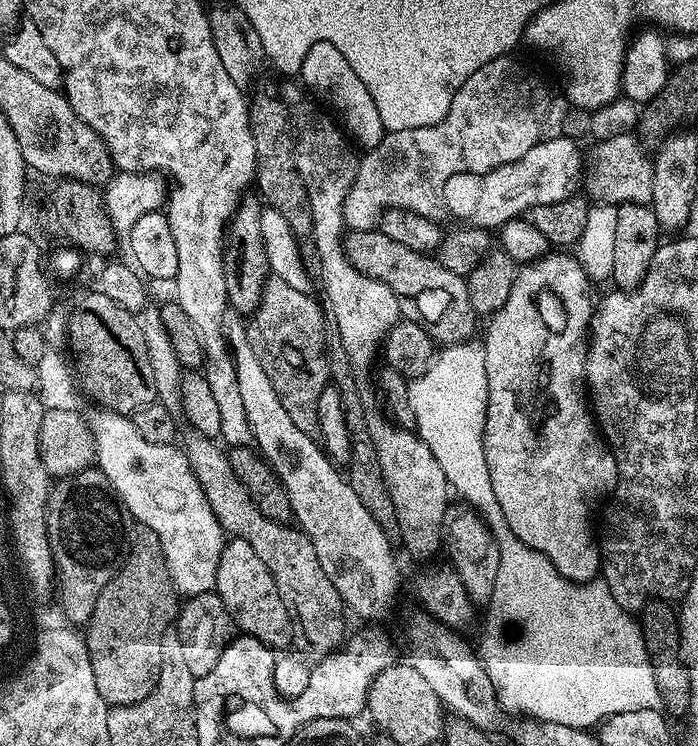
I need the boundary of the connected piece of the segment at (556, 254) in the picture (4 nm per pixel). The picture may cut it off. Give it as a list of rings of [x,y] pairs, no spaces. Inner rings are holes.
[[[552,250],[539,260],[529,260],[517,271],[514,286],[510,289],[510,298],[506,298],[506,306],[495,312],[487,321],[488,329],[482,336],[485,352],[486,378],[489,379],[488,409],[485,418],[485,456],[489,466],[491,485],[494,498],[498,498],[498,506],[510,526],[513,536],[516,536],[526,546],[538,550],[558,570],[558,574],[567,576],[577,582],[583,582],[597,575],[600,568],[600,553],[598,551],[597,533],[592,533],[592,507],[600,499],[607,497],[615,489],[620,471],[616,465],[616,456],[608,447],[603,435],[598,431],[594,413],[586,395],[586,377],[584,367],[588,361],[588,342],[590,325],[594,311],[594,300],[588,297],[590,279],[575,255],[567,256],[567,251]]]

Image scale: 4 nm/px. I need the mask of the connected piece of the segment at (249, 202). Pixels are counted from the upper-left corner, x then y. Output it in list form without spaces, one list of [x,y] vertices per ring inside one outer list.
[[[245,195],[241,199],[232,219],[226,225],[224,234],[224,277],[228,306],[233,313],[236,311],[240,318],[251,316],[258,306],[264,284],[270,275],[266,246],[263,245],[262,229],[259,225],[262,204],[255,195],[252,196]]]

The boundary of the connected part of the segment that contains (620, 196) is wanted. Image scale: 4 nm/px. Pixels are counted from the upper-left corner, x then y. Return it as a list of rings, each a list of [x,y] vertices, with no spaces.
[[[628,132],[620,134],[616,138],[599,141],[595,145],[597,147],[592,152],[592,157],[587,157],[586,171],[582,176],[583,191],[587,193],[593,201],[599,202],[601,205],[615,205],[621,204],[646,204],[651,205],[652,202],[652,160],[649,153],[646,151],[643,144],[633,133]]]

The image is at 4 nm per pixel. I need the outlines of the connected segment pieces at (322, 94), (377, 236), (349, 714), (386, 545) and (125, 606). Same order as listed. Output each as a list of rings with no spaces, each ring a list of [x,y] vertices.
[[[314,42],[314,46],[306,50],[306,58],[302,62],[298,76],[299,79],[304,79],[305,86],[313,92],[311,95],[317,101],[325,100],[320,102],[327,105],[338,120],[340,115],[339,123],[343,131],[357,145],[360,143],[361,149],[376,148],[378,142],[382,142],[386,130],[382,126],[382,117],[378,115],[378,106],[374,106],[374,98],[370,98],[370,90],[366,90],[366,82],[362,82],[358,74],[354,74],[350,62],[346,62],[346,58],[335,46],[330,46],[330,42]]]
[[[378,230],[370,232],[349,231],[344,237],[344,253],[348,256],[348,261],[356,267],[359,272],[366,274],[390,286],[398,298],[398,306],[401,313],[407,319],[417,321],[425,326],[430,326],[433,341],[444,346],[451,346],[459,342],[470,340],[474,335],[478,317],[473,307],[470,305],[468,283],[465,277],[454,274],[453,271],[446,270],[431,255],[410,250],[410,246],[402,246],[402,242],[394,242],[394,238],[386,238]]]
[[[364,628],[347,637],[344,643],[330,655],[317,659],[311,665],[308,692],[294,697],[296,701],[296,720],[309,724],[308,716],[318,718],[342,718],[352,720],[368,706],[368,691],[372,684],[394,663],[392,640],[380,628]]]
[[[229,323],[226,328],[226,343],[232,353],[232,360],[236,363],[236,377],[238,378],[238,390],[242,394],[242,406],[246,410],[246,418],[248,426],[252,430],[252,440],[261,456],[268,461],[268,464],[276,471],[276,477],[282,482],[282,486],[290,500],[292,507],[292,515],[295,523],[301,532],[304,532],[310,538],[310,542],[314,546],[314,554],[318,554],[318,562],[322,565],[322,570],[326,570],[326,578],[330,578],[330,582],[334,582],[334,590],[338,590],[338,594],[344,600],[345,605],[349,609],[352,608],[360,616],[380,616],[392,604],[392,599],[396,596],[396,591],[400,588],[400,568],[396,565],[396,556],[392,553],[392,544],[389,533],[382,530],[382,526],[378,526],[378,522],[374,522],[374,518],[370,514],[370,510],[366,510],[366,506],[362,506],[362,501],[358,499],[358,494],[354,494],[354,490],[348,485],[345,473],[340,472],[335,463],[329,460],[323,447],[309,433],[298,430],[298,426],[294,426],[294,421],[290,419],[290,414],[286,414],[282,402],[278,402],[278,394],[274,394],[274,386],[270,386],[270,378],[266,378],[266,370],[262,370],[262,366],[258,362],[258,358],[254,358],[254,350],[248,341],[248,333],[245,325]]]
[[[129,523],[128,557],[124,559],[124,565],[118,570],[118,574],[114,574],[114,578],[110,578],[110,582],[106,582],[102,594],[98,594],[98,602],[94,602],[94,614],[89,618],[86,625],[86,643],[90,654],[90,670],[94,670],[94,683],[98,686],[98,694],[102,694],[102,698],[109,706],[117,708],[118,706],[137,704],[142,702],[142,698],[146,698],[154,690],[154,686],[158,682],[158,674],[162,670],[162,638],[173,627],[177,615],[178,593],[172,584],[170,570],[166,566],[166,558],[162,554],[162,542],[158,542],[158,534],[154,534],[154,530],[150,530],[150,526],[145,524]]]

